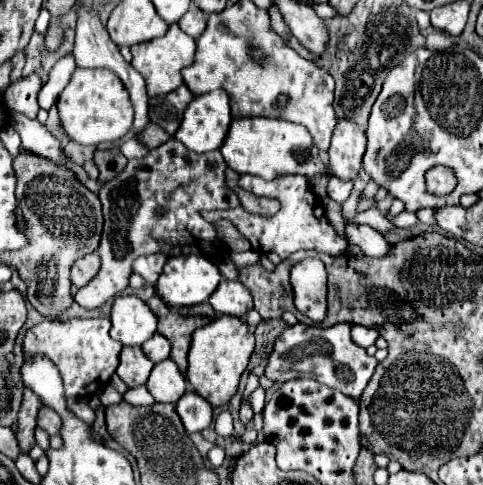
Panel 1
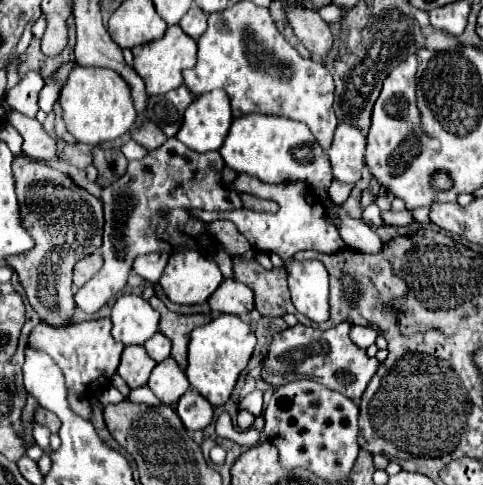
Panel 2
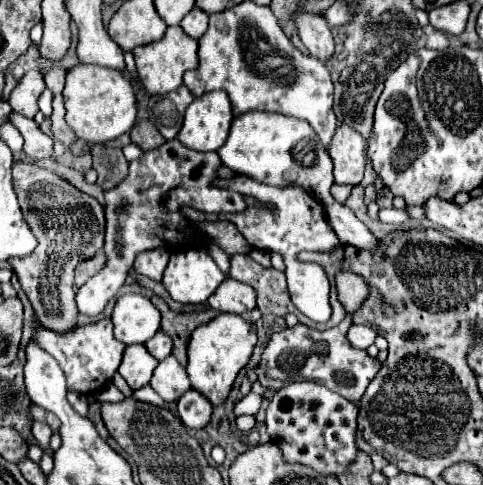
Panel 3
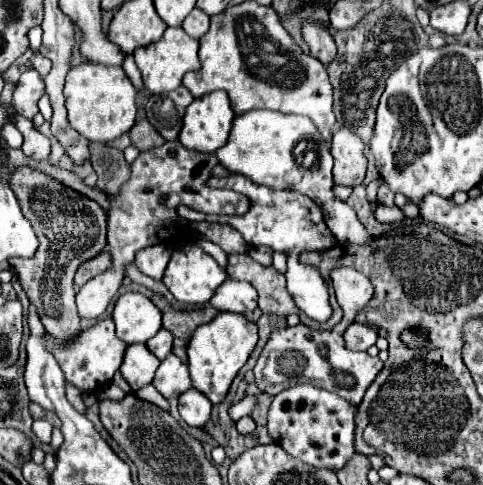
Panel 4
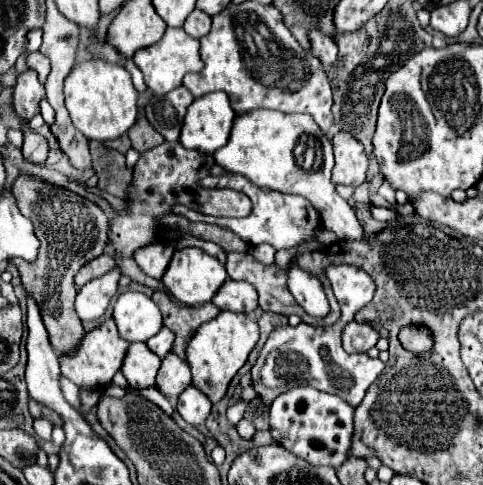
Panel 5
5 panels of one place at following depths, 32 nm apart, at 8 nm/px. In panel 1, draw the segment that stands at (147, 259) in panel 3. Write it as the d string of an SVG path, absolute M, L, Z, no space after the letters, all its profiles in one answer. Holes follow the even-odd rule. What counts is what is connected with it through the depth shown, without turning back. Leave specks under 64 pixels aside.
M146 254L146 256L138 256L134 260L134 272L140 274L148 286L154 286L164 264L166 264L168 256L164 254Z

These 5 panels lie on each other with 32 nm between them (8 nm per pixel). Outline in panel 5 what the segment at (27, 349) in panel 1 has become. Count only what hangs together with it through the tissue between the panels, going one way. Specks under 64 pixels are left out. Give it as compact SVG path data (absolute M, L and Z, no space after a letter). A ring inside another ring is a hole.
M110 318L110 320L102 322L100 326L96 326L94 330L86 332L86 336L84 336L82 342L80 342L80 346L74 348L74 352L58 354L62 374L64 374L68 380L72 380L76 386L80 386L80 388L84 388L84 386L104 388L104 386L108 386L108 384L112 382L112 376L120 370L128 346L130 346L130 344L118 336L116 324L114 324L114 320Z

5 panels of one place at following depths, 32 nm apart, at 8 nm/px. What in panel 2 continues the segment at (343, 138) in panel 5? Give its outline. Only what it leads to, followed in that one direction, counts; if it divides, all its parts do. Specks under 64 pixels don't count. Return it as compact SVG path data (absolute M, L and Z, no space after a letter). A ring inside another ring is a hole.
M338 124L332 146L328 150L334 178L352 184L360 180L364 168L364 150L366 136L360 132L360 128L352 124Z

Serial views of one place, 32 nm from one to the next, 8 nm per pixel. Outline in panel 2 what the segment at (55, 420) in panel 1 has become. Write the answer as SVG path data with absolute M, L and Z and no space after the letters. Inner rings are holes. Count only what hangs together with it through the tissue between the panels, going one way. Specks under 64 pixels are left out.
M46 408L36 410L36 422L40 426L46 426L52 434L58 434L58 430L60 430L60 418L54 412L48 412Z

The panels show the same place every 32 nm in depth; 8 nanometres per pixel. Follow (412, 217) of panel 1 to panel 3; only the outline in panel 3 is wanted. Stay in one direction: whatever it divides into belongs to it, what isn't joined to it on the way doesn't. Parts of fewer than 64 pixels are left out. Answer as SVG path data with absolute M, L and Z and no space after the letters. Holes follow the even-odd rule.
M396 208L380 210L378 216L380 216L380 222L386 222L386 224L404 224L404 222L410 220L406 210L396 210Z

